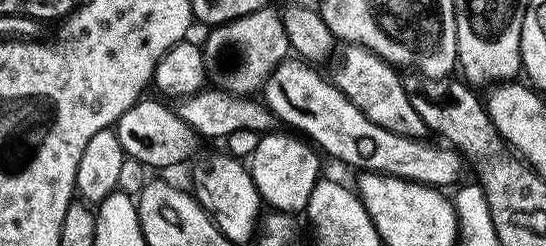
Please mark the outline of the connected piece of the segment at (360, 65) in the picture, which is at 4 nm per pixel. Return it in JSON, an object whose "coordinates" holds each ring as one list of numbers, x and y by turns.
{"coordinates":[[348,42,341,48,344,49,340,53,335,53,336,65,330,71,330,79,336,88,342,90,342,94,346,94,346,98,350,98,350,102,354,102,354,106,358,106,358,110,370,118,370,122,382,126,388,132,419,137,425,131,425,126,414,106,410,106,410,98,404,92,397,69,359,42]]}

